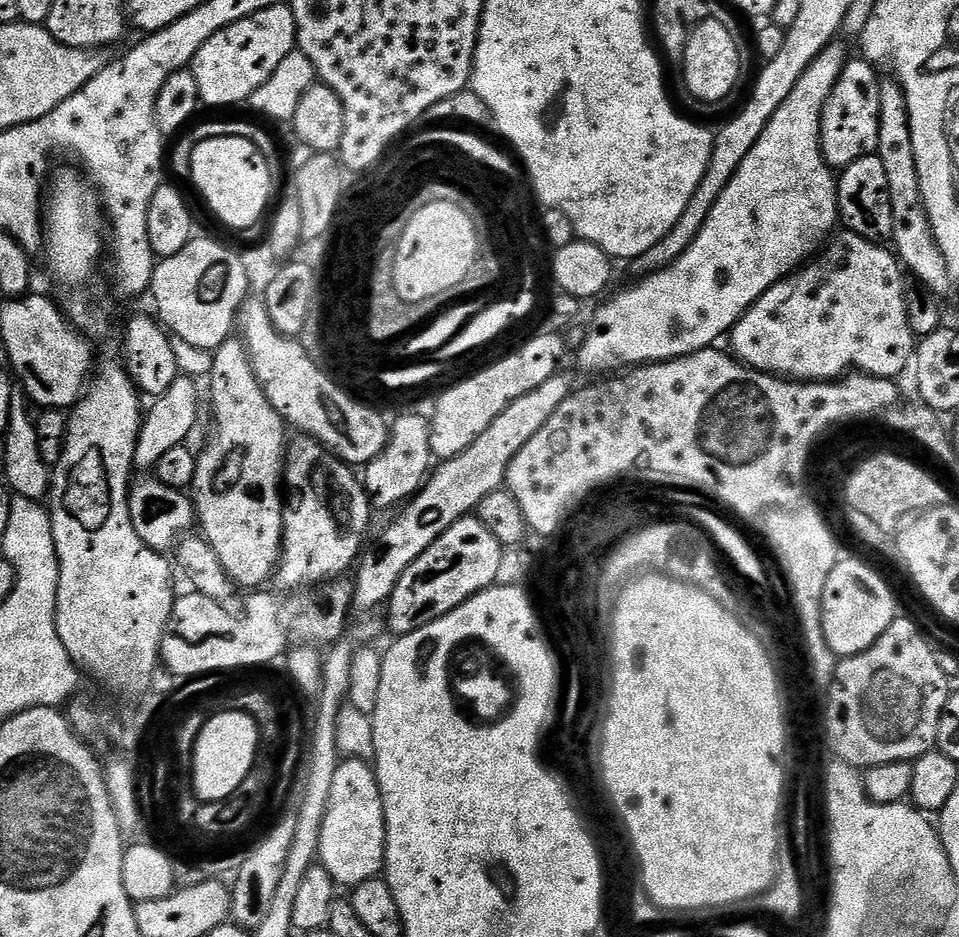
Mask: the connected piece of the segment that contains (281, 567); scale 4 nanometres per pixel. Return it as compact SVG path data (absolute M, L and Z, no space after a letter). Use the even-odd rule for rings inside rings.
M296 438L287 445L284 480L292 487L293 496L287 497L284 506L284 547L280 554L280 563L274 573L275 583L288 590L308 590L327 581L343 577L348 567L360 560L365 551L364 535L368 532L368 523L372 520L374 509L368 502L368 494L359 475L334 452L311 438Z

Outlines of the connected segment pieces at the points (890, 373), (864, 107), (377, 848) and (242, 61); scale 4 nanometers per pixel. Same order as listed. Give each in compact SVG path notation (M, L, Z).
M847 230L841 233L811 263L764 291L736 321L730 333L731 351L740 363L797 382L831 382L853 370L869 376L896 378L907 364L909 367L913 363L918 338L912 333L908 317L905 269L891 247Z
M863 58L849 59L834 86L820 122L820 149L833 169L843 170L860 156L875 153L880 129L880 85L877 69Z
M341 759L334 770L334 783L330 785L330 802L326 802L326 818L322 818L319 863L323 864L337 885L351 890L357 884L375 880L384 871L386 858L386 818L375 767L367 760Z
M283 3L270 10L242 18L214 34L198 50L190 70L196 75L200 99L212 108L251 101L254 90L278 70L278 62L297 47L296 19Z

